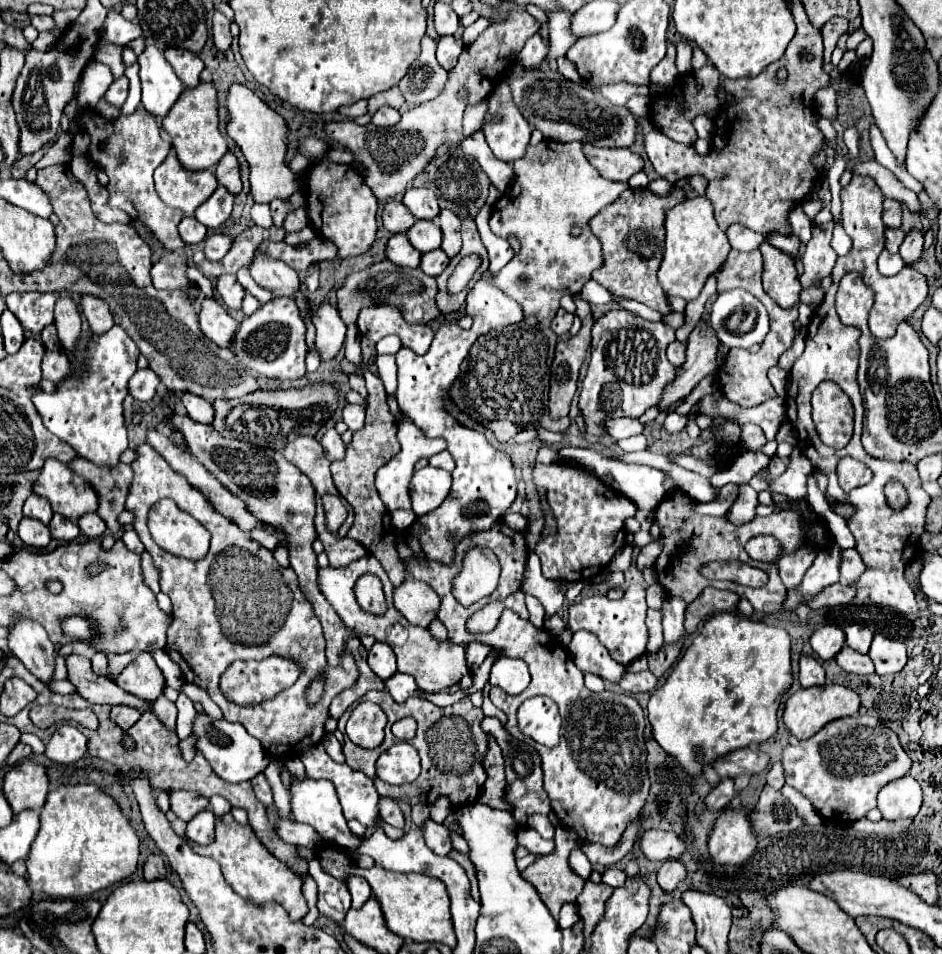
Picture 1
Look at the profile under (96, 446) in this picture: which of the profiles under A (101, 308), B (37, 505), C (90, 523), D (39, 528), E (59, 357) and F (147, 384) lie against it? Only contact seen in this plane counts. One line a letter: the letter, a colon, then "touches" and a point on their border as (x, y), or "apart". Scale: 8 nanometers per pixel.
A: touches (104, 332)
B: apart
C: apart
D: apart
E: touches (64, 378)
F: touches (128, 381)

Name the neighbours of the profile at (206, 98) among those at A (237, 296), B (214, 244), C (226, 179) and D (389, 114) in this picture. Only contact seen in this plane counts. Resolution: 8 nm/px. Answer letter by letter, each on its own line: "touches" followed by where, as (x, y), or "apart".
A: apart
B: apart
C: touches (218, 160)
D: apart

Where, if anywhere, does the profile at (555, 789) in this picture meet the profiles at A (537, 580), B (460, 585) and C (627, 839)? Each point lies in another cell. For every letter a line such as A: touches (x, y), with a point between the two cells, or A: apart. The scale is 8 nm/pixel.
A: touches (524, 571)
B: touches (487, 595)
C: touches (616, 842)

